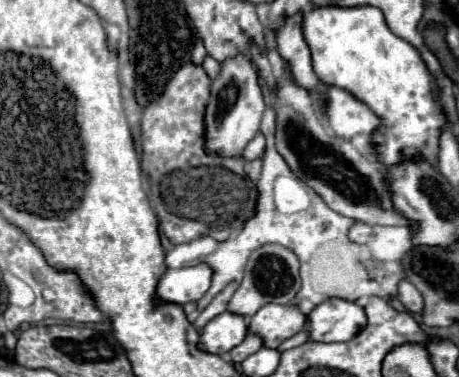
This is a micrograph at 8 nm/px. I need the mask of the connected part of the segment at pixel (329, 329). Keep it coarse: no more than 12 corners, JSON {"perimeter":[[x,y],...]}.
{"perimeter":[[330,299],[312,311],[312,341],[350,341],[366,311]]}

